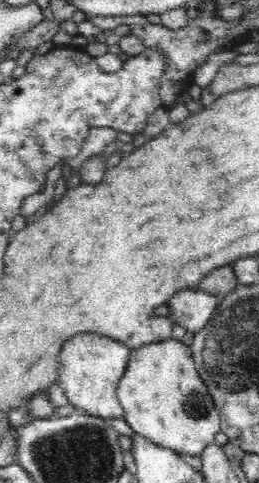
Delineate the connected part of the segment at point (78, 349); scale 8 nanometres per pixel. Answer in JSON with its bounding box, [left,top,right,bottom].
[56,332,130,419]

